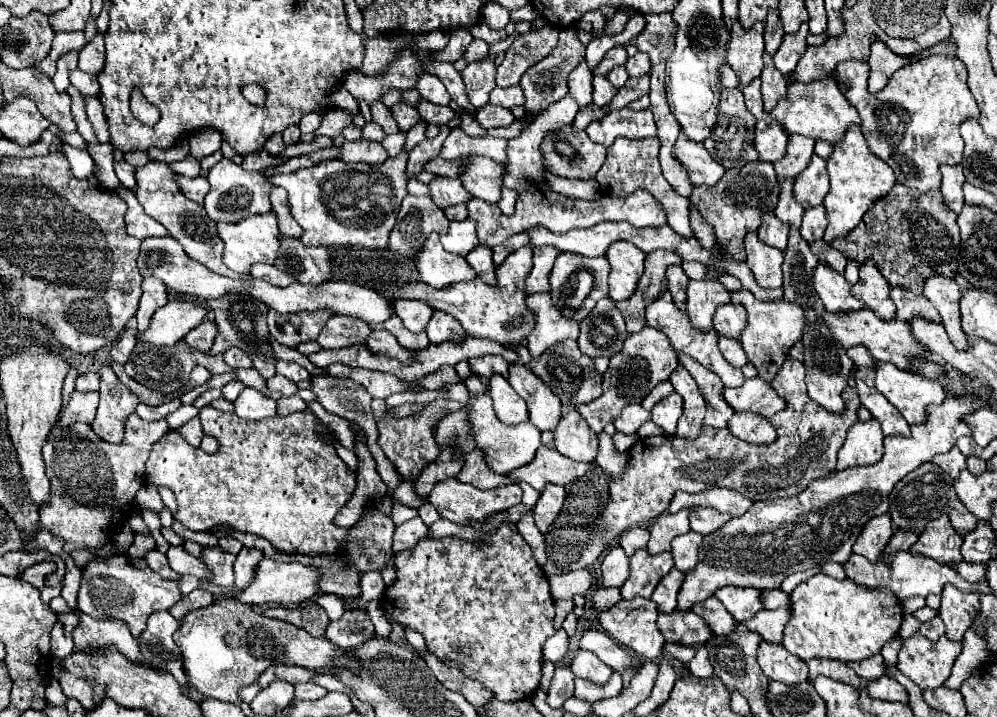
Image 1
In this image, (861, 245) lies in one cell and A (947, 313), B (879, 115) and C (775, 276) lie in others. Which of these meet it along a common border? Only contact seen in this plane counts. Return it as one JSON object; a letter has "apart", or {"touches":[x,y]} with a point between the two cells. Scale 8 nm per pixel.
{"A":{"touches":[934,275]},"B":{"touches":[916,190]},"C":"apart"}

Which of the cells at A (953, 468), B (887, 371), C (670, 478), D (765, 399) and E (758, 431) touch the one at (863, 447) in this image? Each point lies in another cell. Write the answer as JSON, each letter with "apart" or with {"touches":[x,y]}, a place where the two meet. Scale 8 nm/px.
{"A":"apart","B":"apart","C":{"touches":[841,445]},"D":"apart","E":"apart"}

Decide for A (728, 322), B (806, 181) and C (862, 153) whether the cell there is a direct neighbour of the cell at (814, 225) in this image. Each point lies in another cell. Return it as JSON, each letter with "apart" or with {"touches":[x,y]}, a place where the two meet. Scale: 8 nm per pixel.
{"A":"apart","B":{"touches":[813,207]},"C":{"touches":[827,220]}}

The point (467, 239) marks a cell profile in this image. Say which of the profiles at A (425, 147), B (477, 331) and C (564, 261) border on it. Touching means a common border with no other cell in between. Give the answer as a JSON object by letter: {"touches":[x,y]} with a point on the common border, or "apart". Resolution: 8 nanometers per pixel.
{"A":"apart","B":"apart","C":"apart"}

